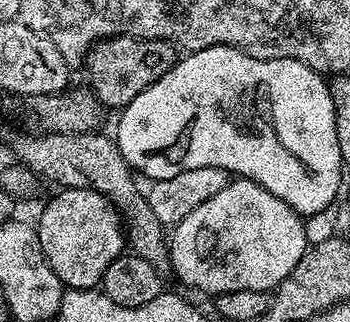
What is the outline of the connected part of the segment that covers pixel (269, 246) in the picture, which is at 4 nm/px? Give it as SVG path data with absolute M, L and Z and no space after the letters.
M244 179L230 180L229 184L223 187L223 191L219 191L213 195L211 199L207 199L207 203L199 203L199 207L195 207L195 211L191 211L191 215L183 218L178 225L172 226L167 240L169 242L169 265L171 269L177 272L178 279L181 280L183 284L190 285L191 288L198 289L201 293L210 293L210 295L230 293L231 291L276 290L277 286L281 284L281 281L287 279L287 275L291 275L295 263L299 263L299 259L304 255L307 248L305 222L301 214L295 212L287 203L283 203L283 199L271 195L271 191L259 187L254 181L246 181Z

